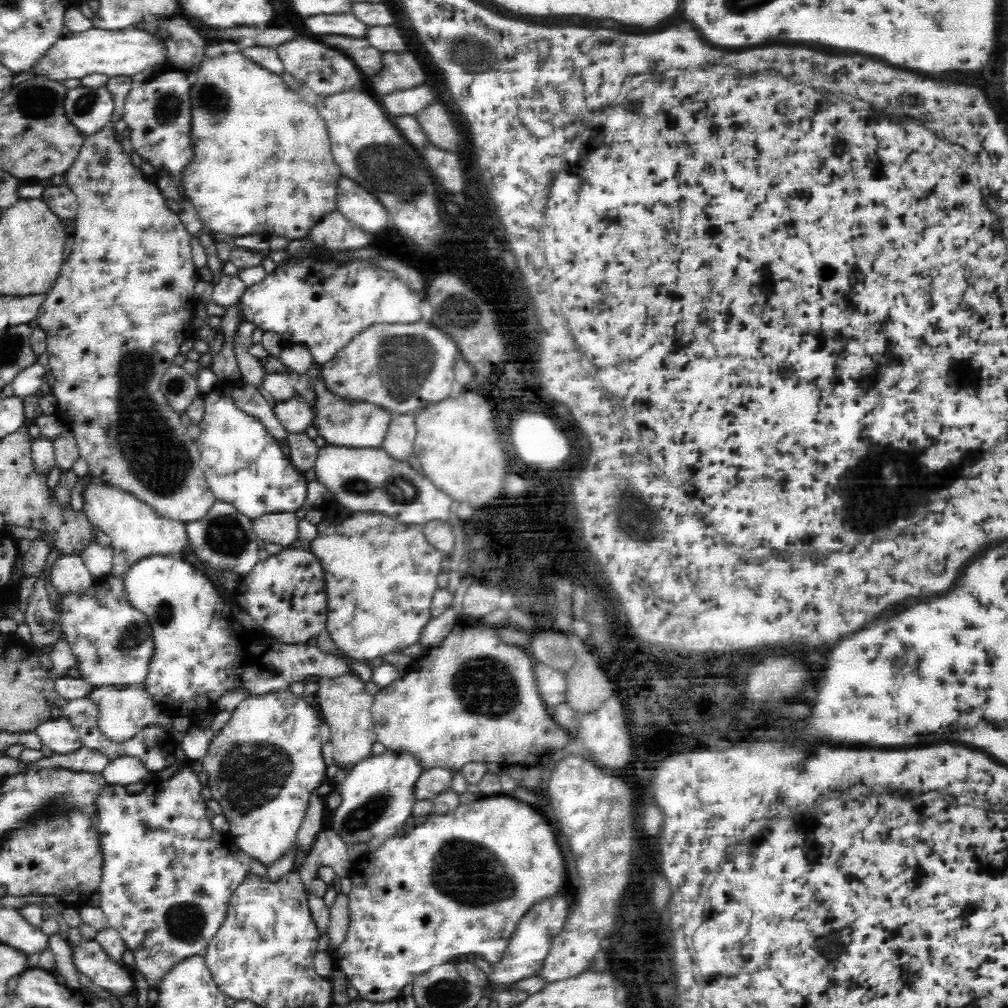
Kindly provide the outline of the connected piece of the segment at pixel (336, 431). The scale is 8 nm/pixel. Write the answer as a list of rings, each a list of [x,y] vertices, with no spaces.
[[[322,371],[315,382],[315,415],[311,426],[328,445],[346,448],[378,448],[386,436],[393,414],[382,407],[364,401],[346,401],[338,395],[332,395],[324,387]]]

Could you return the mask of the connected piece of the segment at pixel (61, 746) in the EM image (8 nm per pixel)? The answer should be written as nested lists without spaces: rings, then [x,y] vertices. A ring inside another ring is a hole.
[[[58,717],[41,722],[35,730],[42,745],[50,748],[55,754],[71,754],[83,747],[74,725],[66,717]]]

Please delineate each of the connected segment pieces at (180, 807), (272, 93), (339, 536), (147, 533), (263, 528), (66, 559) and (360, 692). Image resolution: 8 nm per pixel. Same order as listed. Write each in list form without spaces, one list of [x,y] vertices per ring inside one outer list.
[[[188,763],[182,765],[177,773],[174,773],[169,779],[164,780],[164,788],[158,788],[156,781],[151,780],[143,789],[142,794],[130,796],[126,794],[124,786],[104,784],[100,788],[100,792],[96,796],[96,814],[97,824],[96,830],[100,835],[100,850],[104,857],[102,864],[102,876],[100,884],[98,884],[97,893],[99,897],[99,907],[108,919],[109,926],[115,928],[118,934],[122,937],[126,945],[126,949],[134,955],[135,966],[138,972],[144,976],[144,980],[148,983],[150,989],[156,990],[162,977],[173,968],[174,965],[181,961],[187,960],[192,956],[204,956],[208,949],[208,944],[216,936],[220,925],[224,922],[228,910],[228,902],[231,899],[232,893],[242,882],[245,876],[250,873],[251,858],[245,853],[240,852],[239,848],[232,842],[227,834],[222,831],[217,831],[212,828],[211,820],[206,816],[205,800],[202,799],[202,784],[198,781],[196,773]]]
[[[240,52],[224,54],[220,58],[206,58],[202,66],[196,70],[198,76],[194,76],[191,82],[191,118],[192,138],[191,149],[193,152],[190,162],[183,168],[183,188],[187,198],[196,209],[203,226],[213,232],[222,232],[228,236],[248,236],[248,234],[261,234],[265,237],[282,236],[286,240],[300,240],[312,230],[314,224],[318,224],[326,214],[337,210],[337,184],[342,176],[338,163],[333,159],[331,144],[325,121],[316,111],[316,105],[300,102],[296,91],[293,91],[282,81],[281,75],[264,69],[262,65],[244,57]]]
[[[335,500],[330,501],[322,507],[323,519],[320,524],[316,525],[317,536],[312,540],[310,552],[314,553],[316,558],[319,558],[325,582],[325,591],[328,614],[325,622],[325,629],[336,643],[336,646],[341,652],[347,656],[355,658],[358,661],[374,660],[380,658],[384,654],[399,653],[404,648],[416,644],[420,638],[422,629],[426,626],[428,620],[431,619],[431,604],[434,592],[438,590],[438,574],[442,571],[442,560],[446,556],[438,551],[430,543],[426,542],[422,528],[420,526],[406,526],[406,524],[398,524],[396,520],[392,520],[389,516],[378,512],[348,512]]]
[[[95,478],[84,488],[84,514],[90,525],[96,526],[112,539],[113,559],[110,572],[112,576],[125,574],[137,560],[152,555],[171,555],[172,552],[182,552],[188,545],[186,524],[180,520],[170,520],[156,513],[148,504],[136,496],[106,482]]]
[[[276,513],[252,519],[252,529],[262,545],[276,544],[283,548],[295,546],[300,528],[299,519],[294,513]]]
[[[62,554],[50,568],[50,582],[56,592],[84,592],[92,586],[92,575],[80,555]]]
[[[348,672],[344,676],[320,678],[317,696],[325,722],[329,724],[331,741],[334,746],[333,759],[338,768],[351,769],[360,760],[370,757],[373,744],[377,742],[372,722],[371,706],[373,696],[365,691],[365,683]]]

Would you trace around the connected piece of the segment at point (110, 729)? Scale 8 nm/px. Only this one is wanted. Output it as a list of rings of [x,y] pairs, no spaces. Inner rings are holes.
[[[99,686],[90,692],[89,697],[98,705],[98,727],[100,727],[100,731],[114,743],[130,741],[145,726],[158,725],[169,732],[173,728],[173,717],[166,714],[162,706],[156,703],[142,686]]]

